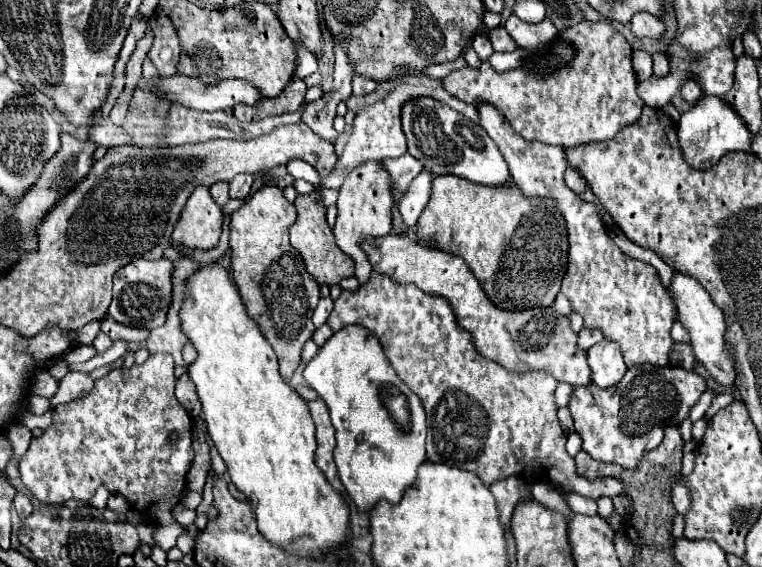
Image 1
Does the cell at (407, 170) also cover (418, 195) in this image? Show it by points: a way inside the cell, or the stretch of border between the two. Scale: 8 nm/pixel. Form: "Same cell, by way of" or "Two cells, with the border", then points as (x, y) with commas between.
Two cells, with the border (396, 202), (399, 201), (401, 195), (405, 194), (412, 180), (425, 169)

